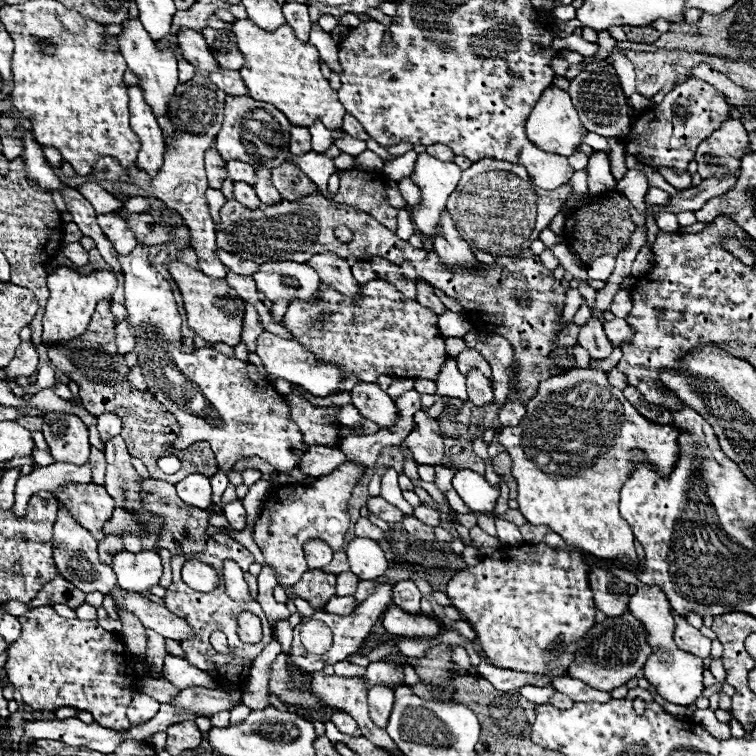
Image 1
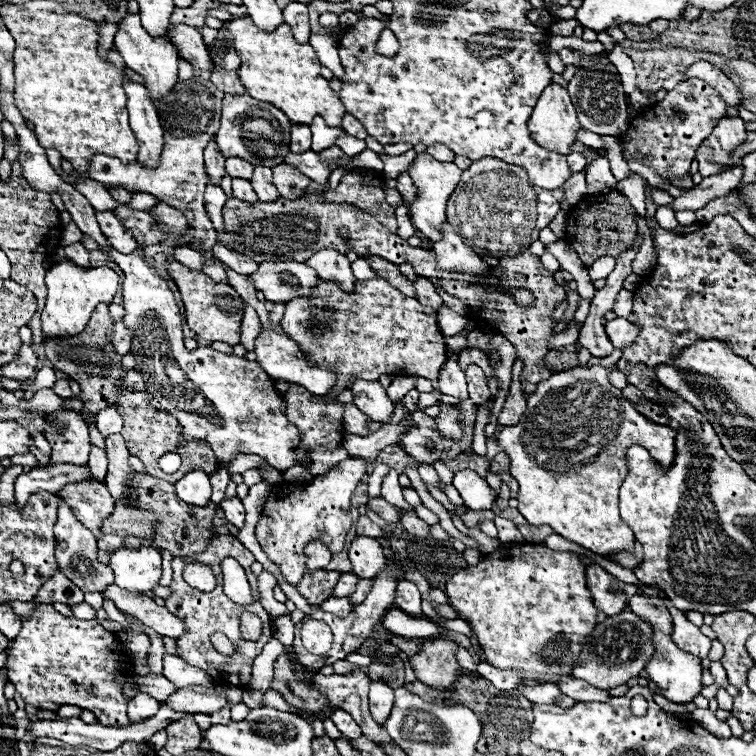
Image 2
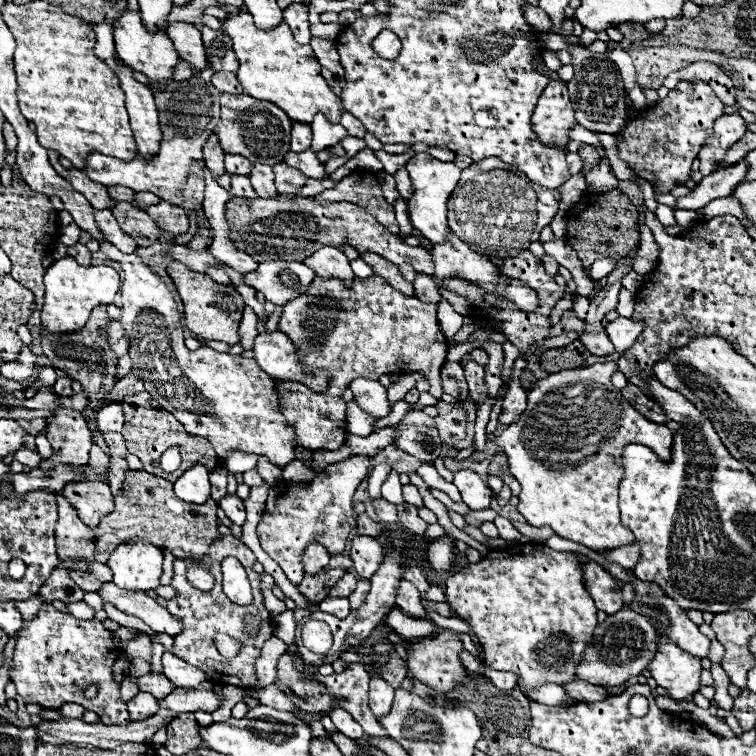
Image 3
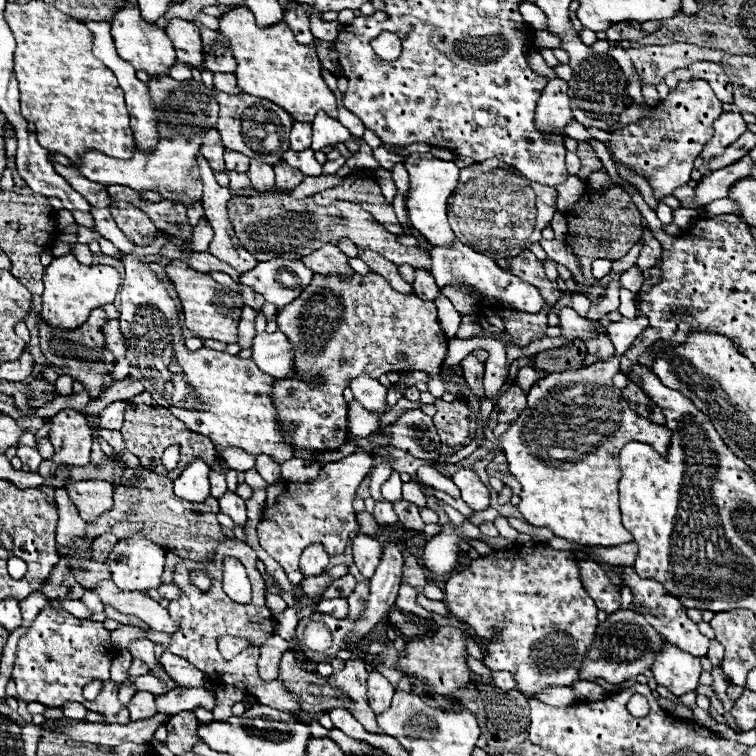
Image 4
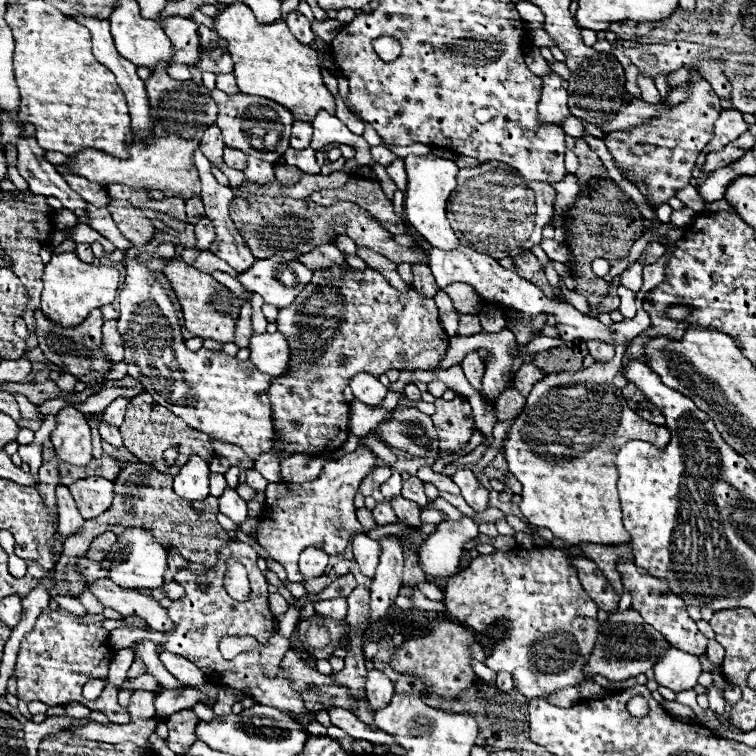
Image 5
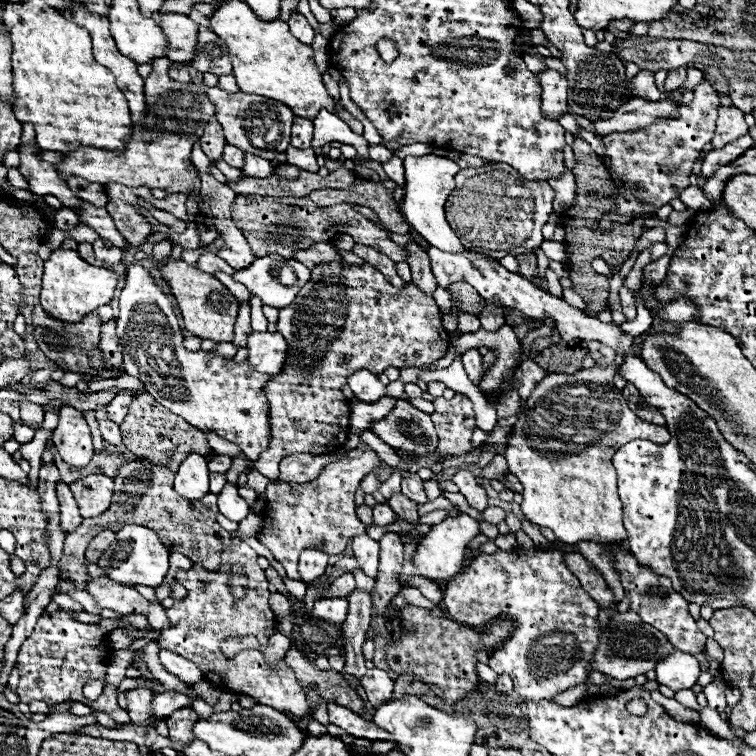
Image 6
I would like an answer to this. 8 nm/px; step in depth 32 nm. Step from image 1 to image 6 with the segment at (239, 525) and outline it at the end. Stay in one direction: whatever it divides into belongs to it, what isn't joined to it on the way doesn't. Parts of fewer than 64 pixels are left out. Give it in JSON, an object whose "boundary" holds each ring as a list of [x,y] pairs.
{"boundary":[[[232,484],[224,486],[222,494],[218,496],[218,506],[220,506],[220,512],[226,518],[234,520],[234,522],[242,522],[248,516],[248,510],[250,510],[248,504],[246,504],[246,500],[240,498],[236,486],[232,486]]]}

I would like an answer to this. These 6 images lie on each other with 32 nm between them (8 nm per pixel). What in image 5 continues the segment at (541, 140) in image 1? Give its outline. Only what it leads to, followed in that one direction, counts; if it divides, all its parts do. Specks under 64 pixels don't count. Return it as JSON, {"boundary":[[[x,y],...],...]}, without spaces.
{"boundary":[[[558,74],[544,76],[542,98],[538,102],[538,120],[544,124],[562,126],[562,122],[570,116],[568,108],[568,82]]]}

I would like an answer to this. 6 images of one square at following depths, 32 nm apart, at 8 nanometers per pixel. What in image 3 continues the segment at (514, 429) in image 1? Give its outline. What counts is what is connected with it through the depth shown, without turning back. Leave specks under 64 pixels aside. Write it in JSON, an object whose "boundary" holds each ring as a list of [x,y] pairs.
{"boundary":[[[616,362],[594,364],[588,368],[564,370],[550,374],[548,378],[534,384],[534,390],[528,392],[528,408],[520,420],[508,426],[498,438],[496,444],[502,446],[504,454],[510,460],[510,474],[520,482],[522,490],[518,494],[520,504],[518,512],[532,526],[550,526],[554,534],[578,542],[594,552],[616,550],[634,542],[634,534],[620,522],[618,512],[618,486],[624,478],[622,452],[628,444],[644,444],[662,462],[672,458],[672,438],[674,432],[664,424],[654,424],[640,416],[628,400],[622,398],[620,390],[612,386],[610,376],[618,370]]]}

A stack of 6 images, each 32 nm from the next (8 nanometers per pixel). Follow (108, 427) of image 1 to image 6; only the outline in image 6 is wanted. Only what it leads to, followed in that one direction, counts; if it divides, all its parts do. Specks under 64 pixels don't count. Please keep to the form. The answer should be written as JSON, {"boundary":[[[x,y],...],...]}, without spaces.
{"boundary":[[[118,394],[110,404],[108,404],[108,420],[112,420],[114,424],[122,424],[122,420],[124,420],[124,416],[126,416],[126,412],[128,412],[128,406],[130,406],[130,402],[132,402],[132,398],[134,396],[130,396],[130,394]]]}

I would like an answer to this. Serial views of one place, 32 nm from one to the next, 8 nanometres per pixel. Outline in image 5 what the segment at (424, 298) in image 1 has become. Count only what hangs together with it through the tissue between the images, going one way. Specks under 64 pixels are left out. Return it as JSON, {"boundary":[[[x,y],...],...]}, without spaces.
{"boundary":[[[414,264],[412,266],[414,270],[414,282],[412,286],[422,294],[422,296],[428,296],[428,298],[434,298],[438,288],[436,288],[436,282],[434,282],[434,276],[430,272],[430,268],[426,264]]]}

